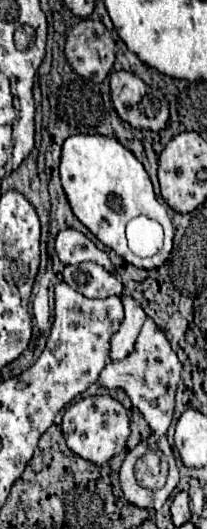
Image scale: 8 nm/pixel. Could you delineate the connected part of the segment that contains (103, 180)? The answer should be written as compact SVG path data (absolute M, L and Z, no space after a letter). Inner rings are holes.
M76 134L66 138L62 146L60 178L62 178L62 186L68 196L68 202L72 206L72 212L104 246L112 248L128 264L134 264L146 270L160 268L168 260L172 250L172 238L174 238L174 226L168 214L168 206L156 200L150 176L146 174L144 166L118 140L106 138L100 134L94 134L94 136ZM140 214L154 218L164 228L164 244L158 250L158 254L150 258L136 256L128 248L126 236L124 236L126 222L130 222L134 216L140 216Z

